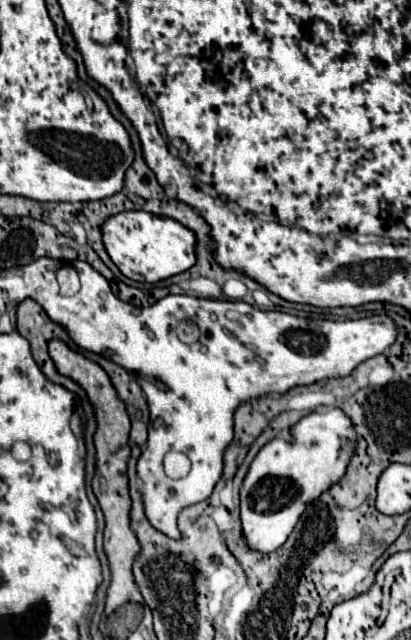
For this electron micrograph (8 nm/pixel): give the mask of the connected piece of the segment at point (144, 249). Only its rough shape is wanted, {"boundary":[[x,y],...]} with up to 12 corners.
{"boundary":[[122,211],[102,225],[120,273],[158,283],[196,263],[174,219]]}

